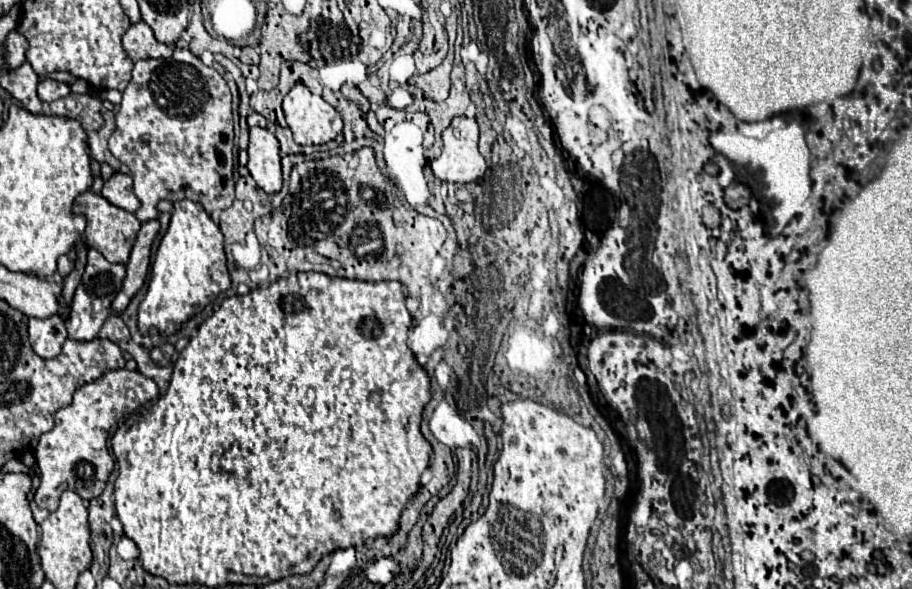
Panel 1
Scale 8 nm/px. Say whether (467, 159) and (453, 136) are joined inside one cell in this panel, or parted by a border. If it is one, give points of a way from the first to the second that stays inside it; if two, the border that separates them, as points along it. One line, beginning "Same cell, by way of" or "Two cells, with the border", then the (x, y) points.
Same cell, by way of (456, 150)

